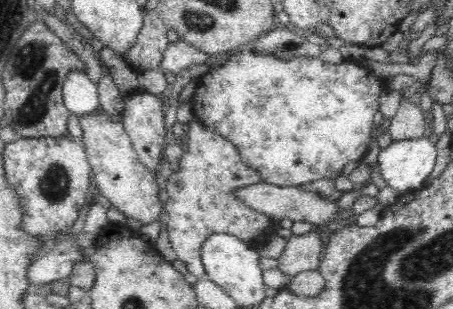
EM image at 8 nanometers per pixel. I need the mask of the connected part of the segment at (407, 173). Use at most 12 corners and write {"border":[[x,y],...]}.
{"border":[[429,138],[397,140],[378,153],[386,185],[425,187],[435,157]]}

